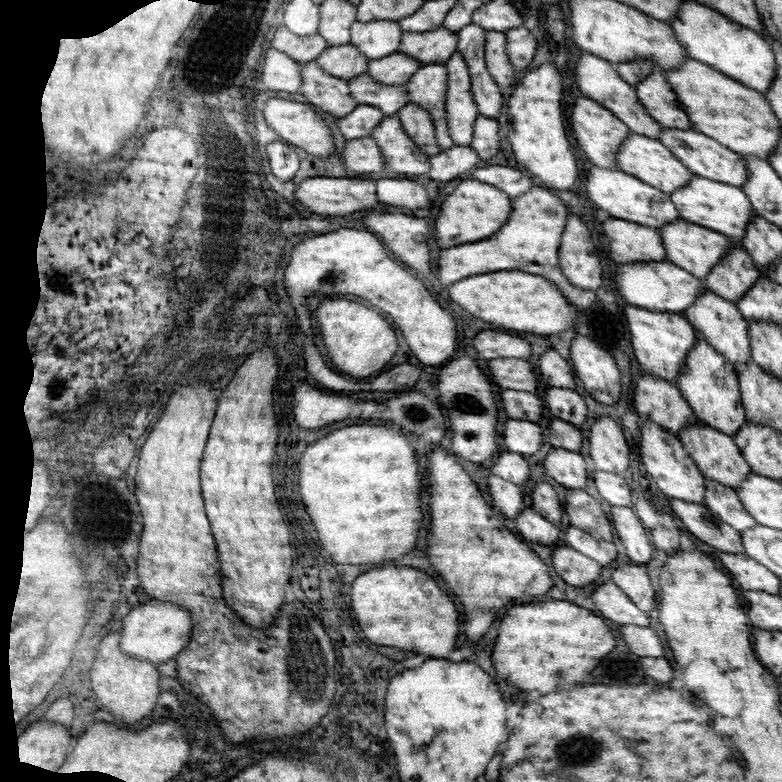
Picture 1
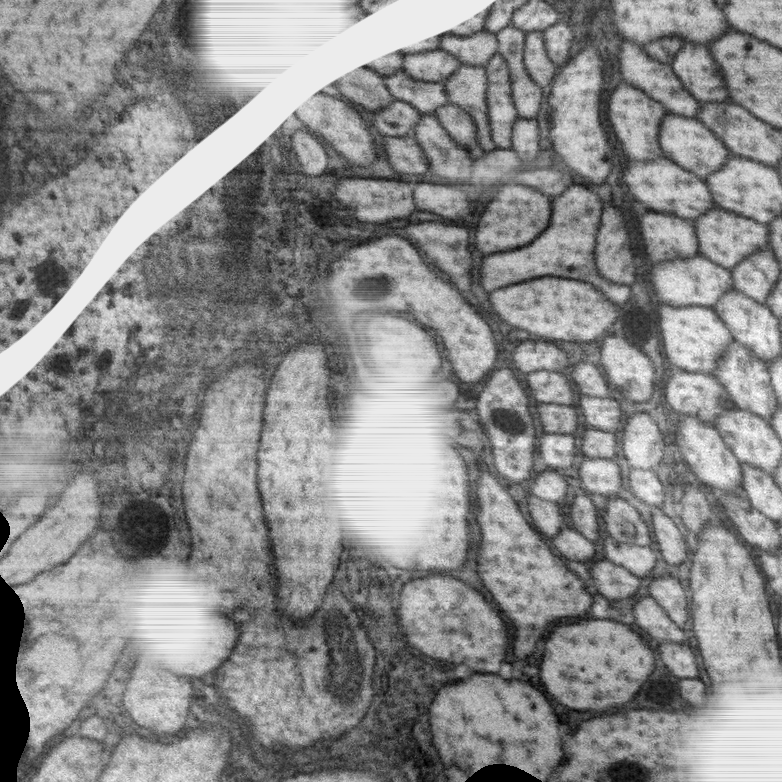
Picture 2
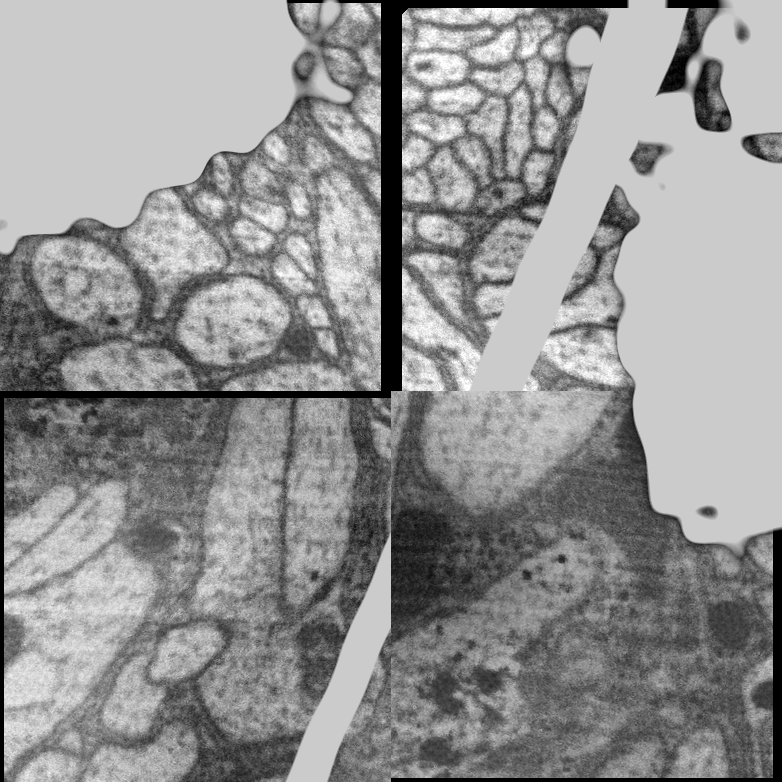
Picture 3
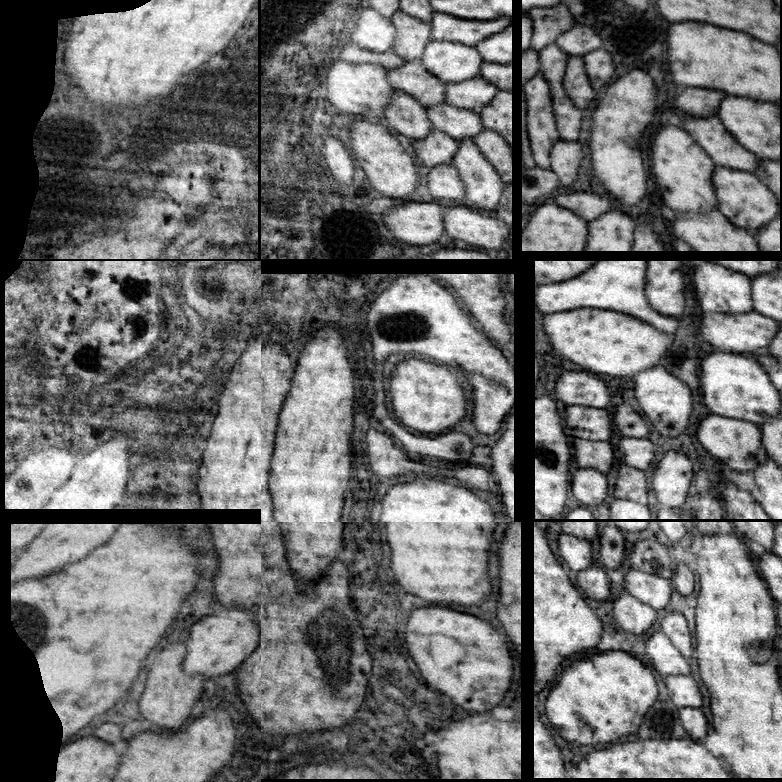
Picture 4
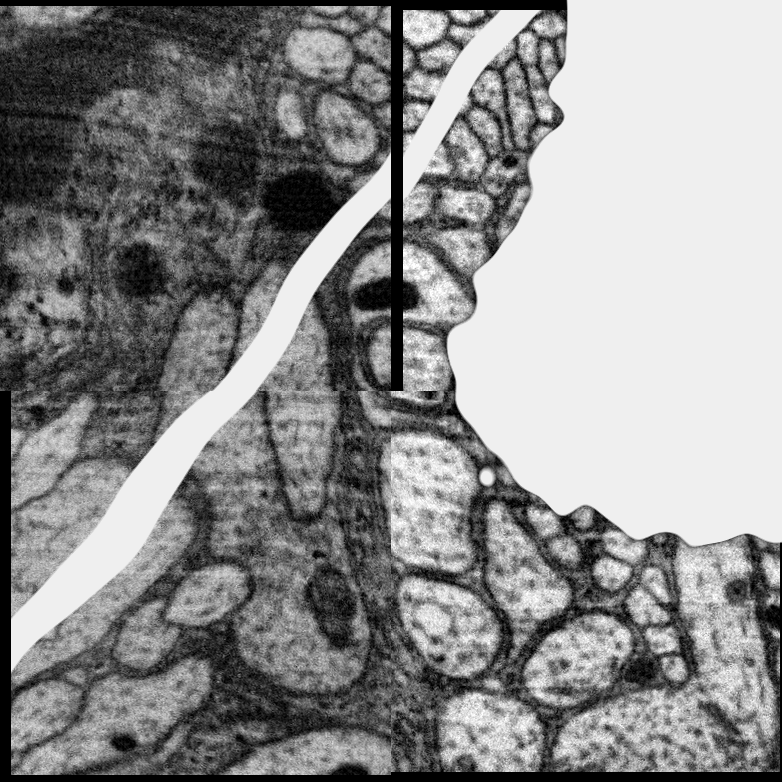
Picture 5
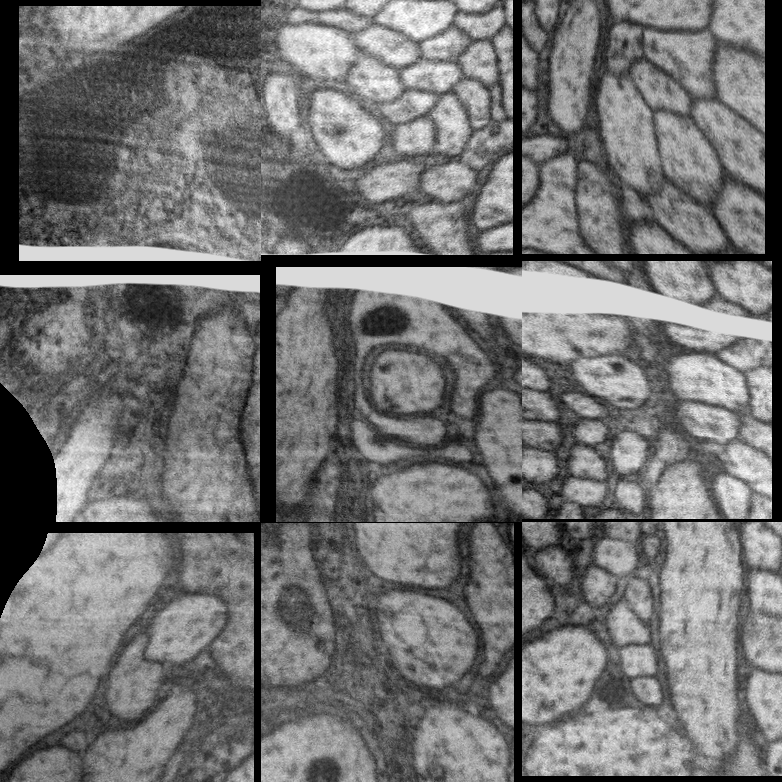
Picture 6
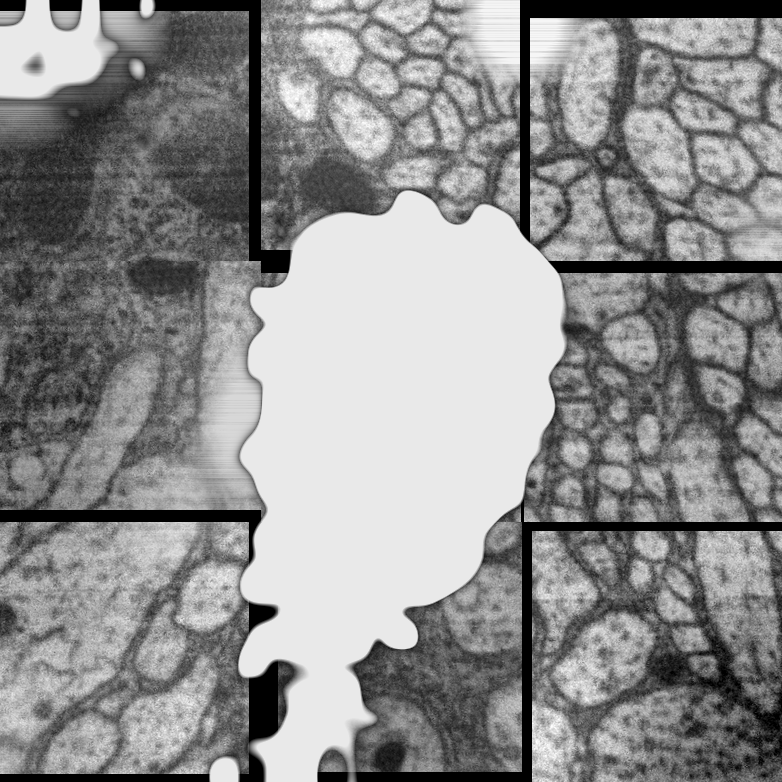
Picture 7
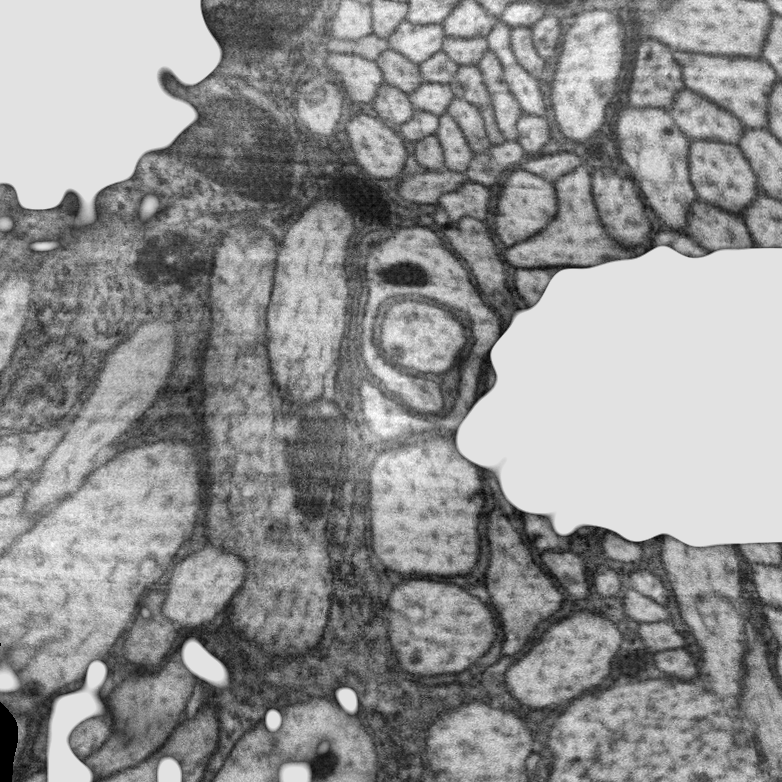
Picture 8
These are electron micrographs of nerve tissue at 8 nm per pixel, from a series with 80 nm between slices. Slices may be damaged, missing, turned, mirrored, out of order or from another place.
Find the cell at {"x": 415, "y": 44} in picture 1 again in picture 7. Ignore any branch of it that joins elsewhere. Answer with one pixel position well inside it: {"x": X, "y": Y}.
{"x": 462, "y": 24}

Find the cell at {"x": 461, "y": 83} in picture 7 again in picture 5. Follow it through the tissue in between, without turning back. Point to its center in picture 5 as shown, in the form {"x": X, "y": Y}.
{"x": 482, "y": 122}

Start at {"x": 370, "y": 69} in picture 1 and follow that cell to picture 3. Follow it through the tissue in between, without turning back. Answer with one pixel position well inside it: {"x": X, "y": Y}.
{"x": 462, "y": 100}

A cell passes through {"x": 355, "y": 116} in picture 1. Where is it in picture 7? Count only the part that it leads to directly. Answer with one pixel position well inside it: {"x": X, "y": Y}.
{"x": 411, "y": 101}

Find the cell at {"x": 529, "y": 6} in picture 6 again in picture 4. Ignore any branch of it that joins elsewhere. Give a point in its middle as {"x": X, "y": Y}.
{"x": 575, "y": 81}

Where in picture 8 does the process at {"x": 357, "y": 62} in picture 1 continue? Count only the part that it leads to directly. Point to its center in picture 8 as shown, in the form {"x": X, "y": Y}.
{"x": 397, "y": 71}

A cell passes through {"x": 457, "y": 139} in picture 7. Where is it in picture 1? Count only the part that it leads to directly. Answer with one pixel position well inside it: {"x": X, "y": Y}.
{"x": 401, "y": 155}

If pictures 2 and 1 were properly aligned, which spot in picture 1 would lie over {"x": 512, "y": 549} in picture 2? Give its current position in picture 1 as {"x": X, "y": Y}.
{"x": 474, "y": 530}

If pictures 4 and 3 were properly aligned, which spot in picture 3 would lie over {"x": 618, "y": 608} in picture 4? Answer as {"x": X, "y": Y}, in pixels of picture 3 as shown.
{"x": 241, "y": 232}

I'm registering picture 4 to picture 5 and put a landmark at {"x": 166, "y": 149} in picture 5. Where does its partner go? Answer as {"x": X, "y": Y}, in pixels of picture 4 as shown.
{"x": 232, "y": 191}

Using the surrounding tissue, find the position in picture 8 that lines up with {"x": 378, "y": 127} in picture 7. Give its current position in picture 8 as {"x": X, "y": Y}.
{"x": 384, "y": 146}

